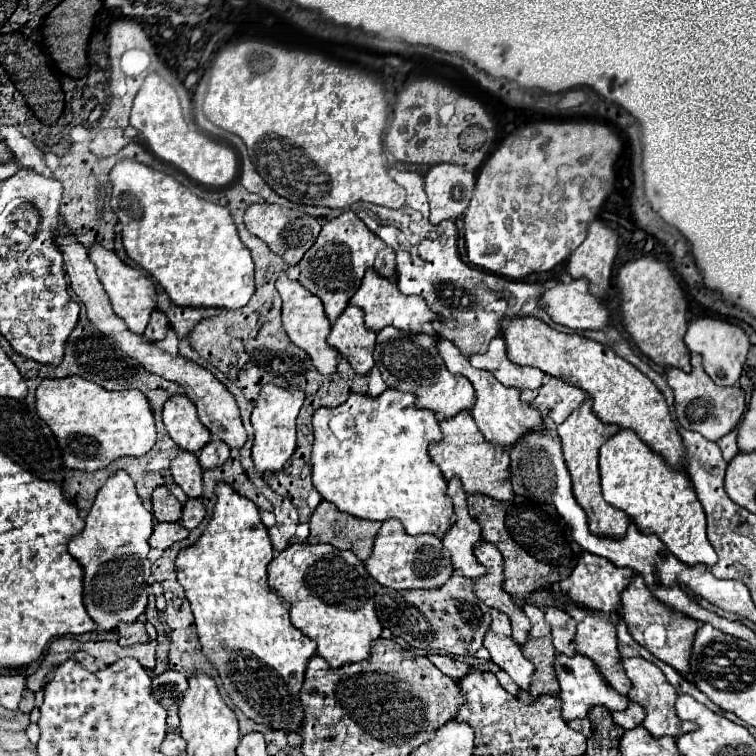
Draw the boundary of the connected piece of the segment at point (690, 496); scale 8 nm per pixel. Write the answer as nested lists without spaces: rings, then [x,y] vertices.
[[[621,430],[619,434],[611,436],[607,444],[601,446],[599,472],[601,472],[601,490],[605,502],[623,510],[643,534],[655,534],[683,564],[713,566],[717,562],[717,554],[707,540],[705,512],[701,508],[701,502],[697,500],[693,482],[685,472],[675,472],[673,468],[669,468],[665,460],[657,452],[653,452],[645,442],[641,442],[633,430]]]

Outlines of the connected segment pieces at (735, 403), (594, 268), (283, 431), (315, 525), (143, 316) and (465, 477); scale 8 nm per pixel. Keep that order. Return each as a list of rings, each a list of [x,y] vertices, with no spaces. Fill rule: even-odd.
[[[691,356],[693,370],[687,374],[679,368],[667,368],[665,378],[675,394],[675,414],[683,428],[703,434],[707,440],[719,440],[721,436],[729,434],[741,420],[741,414],[745,412],[745,392],[737,386],[717,386],[707,376],[707,372],[701,366],[701,356]]]
[[[595,220],[587,228],[585,242],[569,256],[567,272],[573,278],[585,276],[589,280],[591,294],[595,298],[601,298],[609,290],[617,248],[617,234],[601,220]]]
[[[265,384],[263,392],[259,392],[259,400],[255,400],[255,408],[251,412],[251,424],[255,430],[251,458],[255,462],[255,468],[259,474],[265,472],[277,472],[283,468],[283,464],[289,460],[289,456],[295,450],[295,420],[303,404],[303,392],[297,388],[279,388]]]
[[[327,500],[315,508],[309,526],[309,544],[331,544],[341,550],[353,550],[363,562],[371,556],[373,540],[381,528],[379,522],[359,520],[355,516],[339,512],[339,508]]]
[[[93,244],[89,248],[89,258],[91,262],[97,266],[97,276],[113,304],[113,310],[119,318],[123,318],[123,322],[127,324],[127,328],[135,334],[143,334],[147,324],[149,324],[149,316],[151,312],[157,308],[157,290],[155,290],[155,284],[141,272],[141,270],[135,270],[131,266],[127,266],[125,262],[121,262],[117,258],[115,252],[109,252],[105,248],[101,248],[99,244]]]
[[[459,412],[457,416],[439,424],[443,430],[443,440],[439,444],[431,444],[429,456],[439,466],[445,480],[459,478],[467,494],[483,494],[503,502],[511,500],[513,488],[509,480],[509,454],[485,440],[469,412]]]

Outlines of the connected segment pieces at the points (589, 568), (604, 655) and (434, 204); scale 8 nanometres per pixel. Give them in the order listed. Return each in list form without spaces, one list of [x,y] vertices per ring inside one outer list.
[[[585,552],[579,560],[575,570],[571,572],[571,576],[567,580],[561,580],[561,592],[569,596],[571,602],[585,606],[587,610],[595,610],[595,612],[619,612],[621,610],[621,592],[631,584],[635,572],[631,568],[619,568],[615,564],[611,564],[607,558],[595,556]]]
[[[587,614],[583,622],[577,624],[577,650],[579,654],[591,658],[605,680],[617,690],[627,694],[631,680],[623,672],[621,654],[617,648],[617,632],[611,620],[597,614]]]
[[[437,164],[425,176],[425,192],[431,204],[431,224],[459,218],[467,208],[475,186],[475,174],[455,164]]]

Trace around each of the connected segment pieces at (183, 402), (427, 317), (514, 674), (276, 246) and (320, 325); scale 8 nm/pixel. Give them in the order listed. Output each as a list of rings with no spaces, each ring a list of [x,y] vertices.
[[[171,396],[163,408],[163,422],[171,440],[187,452],[199,452],[209,440],[211,432],[199,422],[197,410],[187,396]]]
[[[371,268],[365,272],[365,278],[363,278],[359,290],[355,292],[355,296],[351,298],[351,304],[361,306],[365,310],[365,326],[373,332],[379,332],[385,326],[395,326],[395,328],[407,330],[407,332],[423,332],[423,324],[439,320],[439,316],[435,316],[435,312],[431,312],[427,308],[423,298],[401,294],[399,288],[391,280],[379,276]]]
[[[491,610],[491,616],[493,624],[485,636],[483,646],[489,650],[491,660],[501,670],[505,670],[521,690],[529,690],[535,666],[523,656],[521,648],[513,642],[509,618],[499,610]]]
[[[253,204],[253,206],[249,206],[245,212],[245,226],[253,236],[267,242],[269,248],[277,256],[281,256],[289,266],[299,264],[303,254],[315,244],[315,240],[321,232],[321,222],[317,218],[307,216],[303,212],[297,212],[297,210],[281,208],[277,204]]]
[[[285,272],[279,274],[277,278],[277,292],[281,294],[283,300],[283,328],[287,332],[287,336],[291,338],[291,342],[299,348],[303,348],[311,360],[313,366],[319,370],[319,374],[333,374],[337,370],[337,362],[339,362],[339,352],[327,344],[327,334],[331,330],[331,322],[327,320],[327,314],[323,310],[323,302],[313,296],[311,292],[307,292],[299,282],[291,282],[287,278]]]

